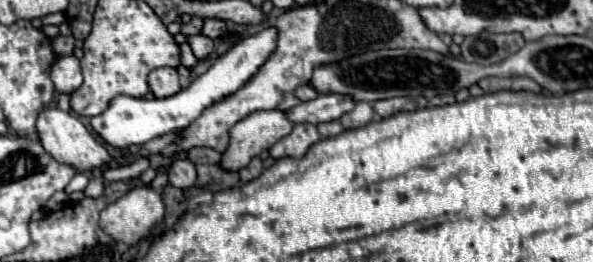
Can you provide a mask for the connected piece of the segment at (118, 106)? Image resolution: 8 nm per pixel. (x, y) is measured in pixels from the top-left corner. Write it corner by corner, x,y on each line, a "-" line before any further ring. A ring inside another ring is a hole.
263,26
259,32
235,42
225,54
221,54
215,60
215,64
205,74
197,76
187,88
179,90
177,94
167,96
167,98
153,98
153,100
133,98
133,96
115,96
103,114
91,118
91,126
107,144
115,148
127,148
131,144
145,144
165,134
179,134
203,112
203,108
237,92
271,56
275,46
277,46
277,28

